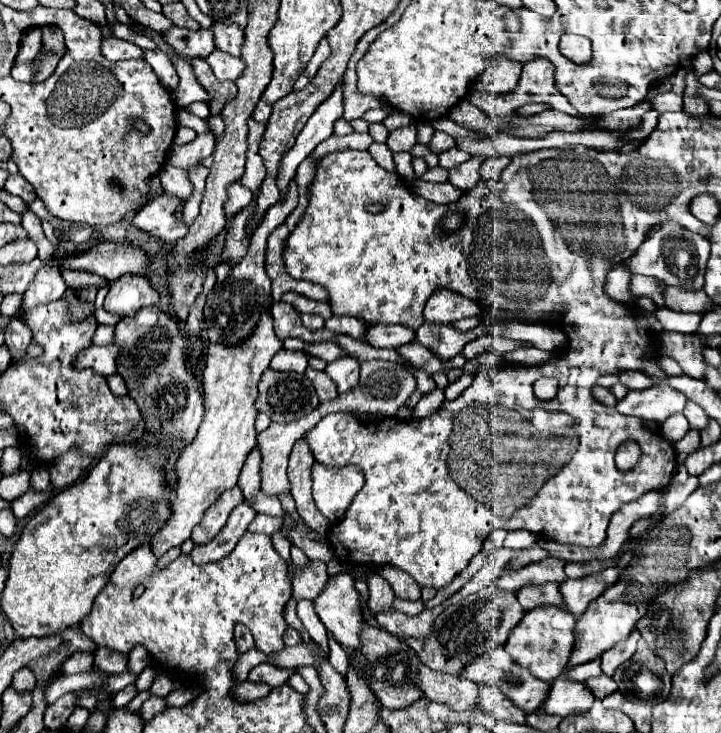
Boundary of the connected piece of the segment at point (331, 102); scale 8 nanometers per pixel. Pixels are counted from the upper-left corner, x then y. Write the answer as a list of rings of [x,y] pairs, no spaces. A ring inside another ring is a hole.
[[[342,83],[334,89],[330,99],[326,99],[314,115],[308,119],[304,131],[298,135],[294,147],[286,151],[282,157],[282,171],[278,171],[278,187],[282,187],[282,197],[286,195],[286,187],[296,175],[298,165],[316,149],[316,145],[332,135],[334,121],[342,117]]]

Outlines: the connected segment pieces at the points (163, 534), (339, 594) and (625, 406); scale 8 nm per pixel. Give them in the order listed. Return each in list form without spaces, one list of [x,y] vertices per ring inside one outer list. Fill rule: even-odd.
[[[262,315],[254,335],[238,347],[214,345],[206,349],[206,367],[202,371],[202,397],[204,397],[204,421],[198,429],[192,445],[176,461],[176,481],[170,487],[174,491],[172,515],[158,529],[158,535],[152,539],[152,553],[162,557],[168,549],[180,547],[190,539],[192,529],[200,523],[204,511],[230,487],[236,485],[240,469],[246,461],[246,455],[256,447],[256,407],[258,381],[268,369],[270,359],[276,351],[282,349],[282,341],[274,335],[272,315]]]
[[[340,573],[330,577],[312,605],[330,635],[344,649],[358,649],[358,633],[364,625],[364,619],[360,613],[362,601],[360,595],[354,591],[354,581],[350,575]]]
[[[656,385],[646,391],[630,391],[616,403],[616,411],[622,415],[640,417],[662,425],[670,415],[680,413],[686,405],[686,397],[668,385]]]

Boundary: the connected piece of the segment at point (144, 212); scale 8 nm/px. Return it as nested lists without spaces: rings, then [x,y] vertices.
[[[164,191],[162,195],[154,197],[142,209],[136,211],[132,225],[166,243],[174,243],[176,239],[188,233],[188,227],[180,219],[174,217],[180,203],[182,201],[178,197]]]

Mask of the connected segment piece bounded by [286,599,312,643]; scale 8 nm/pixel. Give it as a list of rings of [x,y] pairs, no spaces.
[[[290,599],[288,605],[286,605],[286,623],[288,623],[290,627],[294,627],[294,629],[300,633],[300,637],[302,637],[304,643],[312,643],[312,639],[310,639],[310,635],[306,633],[302,621],[300,621],[298,615],[296,615],[296,603],[294,603],[294,599]]]

